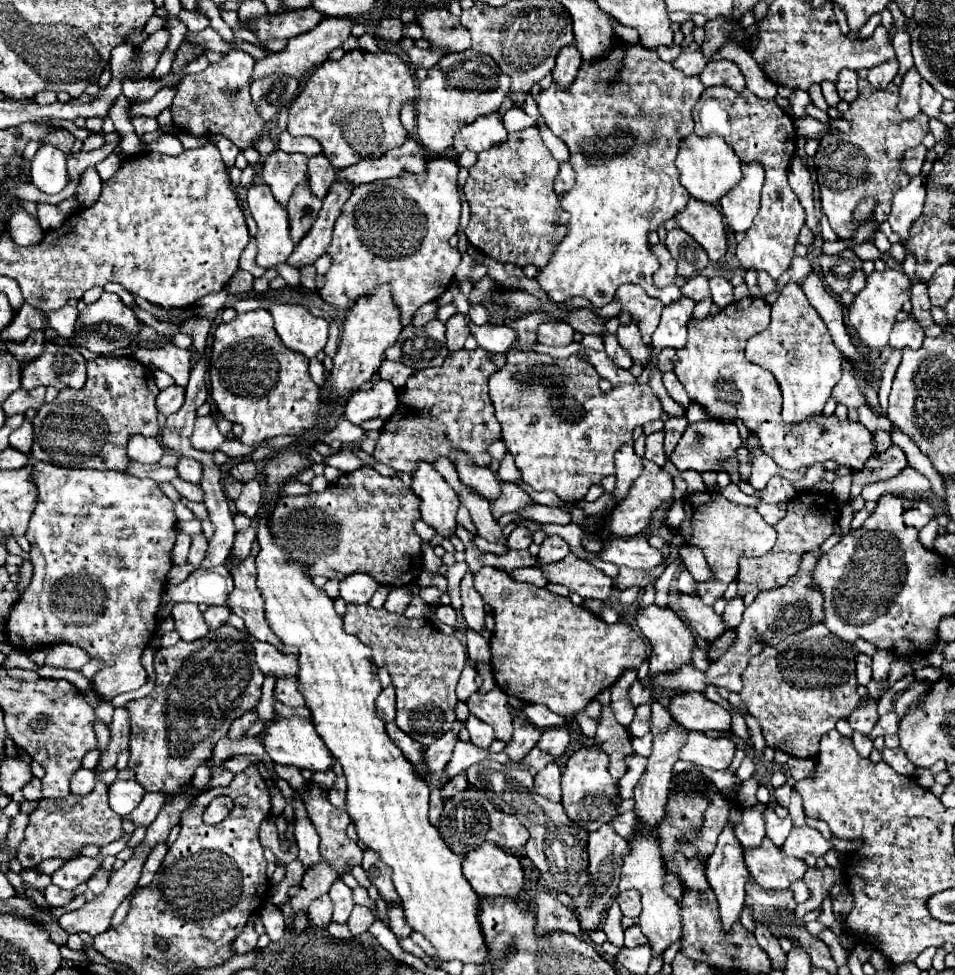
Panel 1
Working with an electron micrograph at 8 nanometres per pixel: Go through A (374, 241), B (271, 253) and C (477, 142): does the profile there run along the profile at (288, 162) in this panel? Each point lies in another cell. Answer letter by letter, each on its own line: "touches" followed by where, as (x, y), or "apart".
A: apart
B: touches (273, 194)
C: apart

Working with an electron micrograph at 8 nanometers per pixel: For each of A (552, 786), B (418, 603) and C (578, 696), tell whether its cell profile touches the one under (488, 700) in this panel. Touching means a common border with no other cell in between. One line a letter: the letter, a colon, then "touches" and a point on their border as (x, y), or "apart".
A: apart
B: apart
C: touches (502, 690)

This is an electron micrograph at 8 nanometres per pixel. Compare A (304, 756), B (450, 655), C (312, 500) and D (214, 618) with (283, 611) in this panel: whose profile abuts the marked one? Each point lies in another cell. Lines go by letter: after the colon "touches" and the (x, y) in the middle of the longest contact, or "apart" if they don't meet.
A: touches (322, 740)
B: touches (360, 641)
C: touches (282, 546)
D: apart

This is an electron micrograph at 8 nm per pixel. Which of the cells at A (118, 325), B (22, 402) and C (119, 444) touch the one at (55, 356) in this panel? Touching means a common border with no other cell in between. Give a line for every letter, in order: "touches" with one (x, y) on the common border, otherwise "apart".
A: touches (68, 343)
B: touches (33, 388)
C: touches (83, 385)

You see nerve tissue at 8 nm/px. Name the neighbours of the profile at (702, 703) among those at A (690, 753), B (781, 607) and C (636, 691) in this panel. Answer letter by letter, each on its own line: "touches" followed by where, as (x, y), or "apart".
A: touches (696, 730)
B: touches (694, 691)
C: apart

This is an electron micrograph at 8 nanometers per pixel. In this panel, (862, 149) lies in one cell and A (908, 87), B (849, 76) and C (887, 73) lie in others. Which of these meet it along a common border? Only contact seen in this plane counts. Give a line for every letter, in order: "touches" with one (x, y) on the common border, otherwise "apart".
A: touches (899, 109)
B: touches (857, 90)
C: touches (875, 87)

